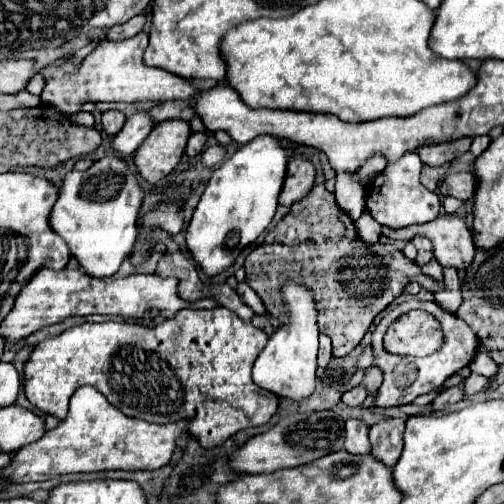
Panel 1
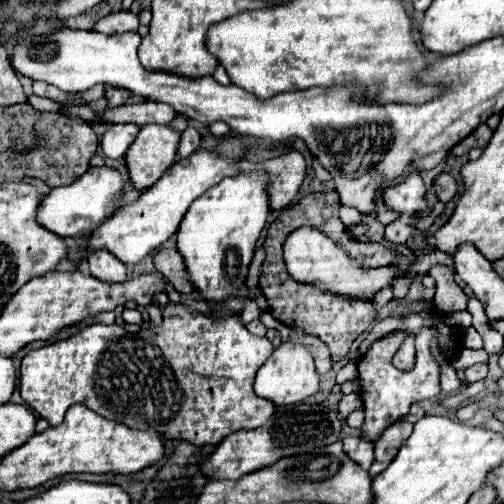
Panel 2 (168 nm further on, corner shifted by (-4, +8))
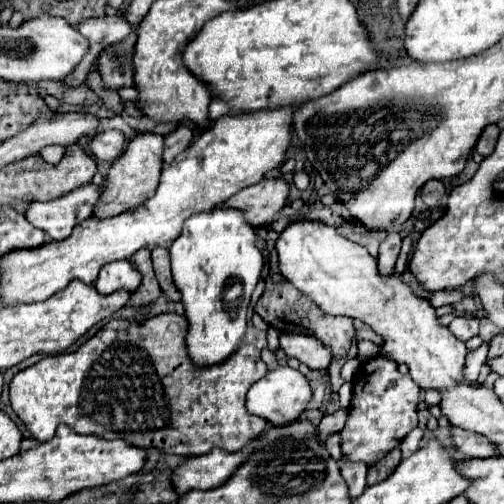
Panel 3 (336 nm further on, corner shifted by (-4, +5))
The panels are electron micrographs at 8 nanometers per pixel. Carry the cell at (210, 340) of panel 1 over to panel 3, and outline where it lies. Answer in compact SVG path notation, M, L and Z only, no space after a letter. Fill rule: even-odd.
M162 313L144 323L112 319L76 353L50 355L32 367L18 371L10 383L12 409L38 441L52 439L56 427L66 423L78 433L92 433L104 439L124 439L136 447L158 447L164 453L176 455L204 455L214 447L238 451L268 427L266 419L254 417L246 411L246 393L252 383L266 375L268 367L262 361L260 351L254 345L244 343L226 361L204 365L200 369L188 355L186 333L188 319L178 313ZM184 381L190 383L184 385ZM192 385L196 385L196 391L188 389Z

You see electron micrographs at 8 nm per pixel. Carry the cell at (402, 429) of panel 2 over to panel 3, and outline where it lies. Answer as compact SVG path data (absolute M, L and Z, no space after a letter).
M394 447L384 459L380 459L380 463L374 463L370 469L368 469L368 485L374 485L374 483L380 483L384 481L396 467L396 463L400 463L402 455L400 455L400 447Z

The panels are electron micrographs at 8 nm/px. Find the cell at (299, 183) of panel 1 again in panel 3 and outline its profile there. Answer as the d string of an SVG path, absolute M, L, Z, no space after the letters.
M264 177L256 185L244 187L236 195L232 195L226 205L238 207L246 213L246 221L254 227L270 223L274 215L286 205L290 193L288 181L282 177Z

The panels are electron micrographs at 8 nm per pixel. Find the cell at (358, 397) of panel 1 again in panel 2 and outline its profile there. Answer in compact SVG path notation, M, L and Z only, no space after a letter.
M352 392L352 394L348 394L348 396L344 396L344 398L340 400L340 404L338 404L338 412L340 412L342 418L348 418L348 414L354 412L356 408L360 408L360 406L362 406L362 404L360 404L358 394Z

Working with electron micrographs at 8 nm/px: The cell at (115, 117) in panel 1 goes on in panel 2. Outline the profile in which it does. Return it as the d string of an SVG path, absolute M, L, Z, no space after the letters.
M104 86L106 90L106 98L108 98L108 108L116 108L116 106L122 106L128 98L130 98L130 92L126 88L116 88L116 86Z

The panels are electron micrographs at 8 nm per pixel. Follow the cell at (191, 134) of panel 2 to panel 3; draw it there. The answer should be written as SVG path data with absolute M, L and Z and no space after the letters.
M180 125L174 133L164 137L164 163L172 163L172 159L180 153L186 151L188 145L194 141L194 131Z

